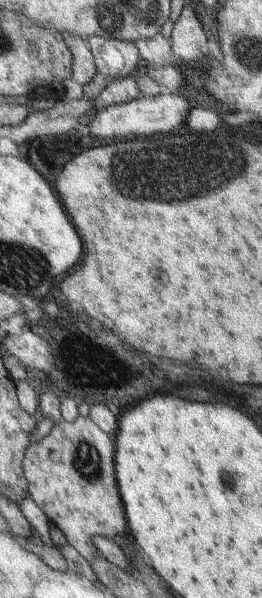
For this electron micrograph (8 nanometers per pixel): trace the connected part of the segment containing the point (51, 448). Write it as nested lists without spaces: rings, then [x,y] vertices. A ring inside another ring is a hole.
[[[76,416],[72,421],[56,422],[43,439],[33,443],[26,450],[23,461],[31,498],[47,516],[47,520],[64,534],[68,544],[82,553],[83,557],[90,562],[96,560],[91,557],[95,552],[90,547],[92,536],[112,539],[114,536],[124,536],[126,532],[126,522],[124,522],[124,514],[122,514],[122,506],[120,506],[120,498],[114,482],[114,468],[112,468],[114,452],[115,448],[112,448],[110,438],[89,417]]]

